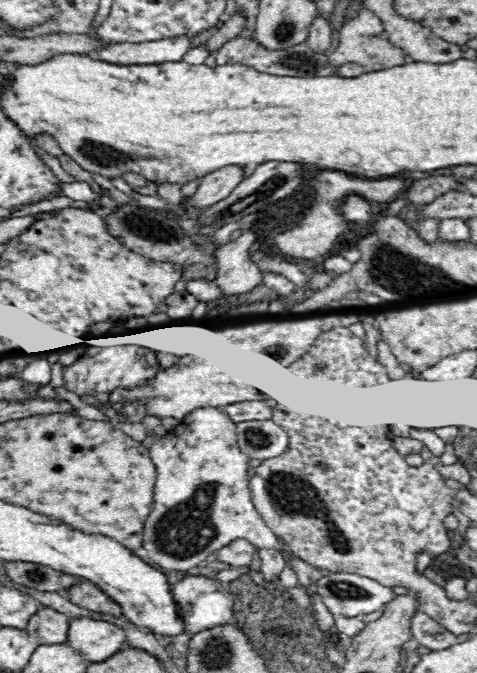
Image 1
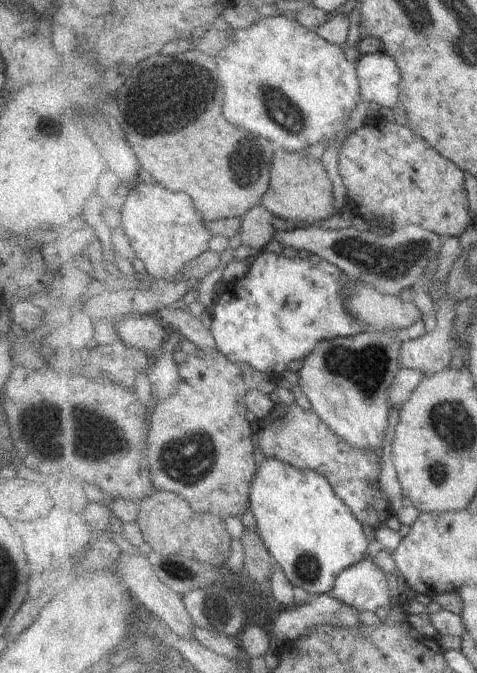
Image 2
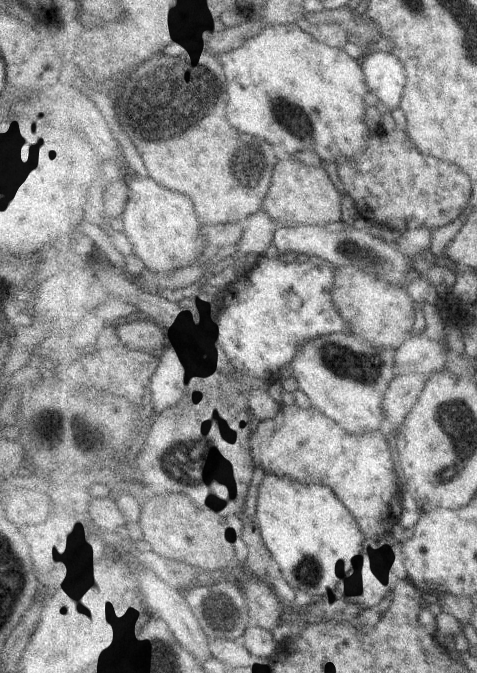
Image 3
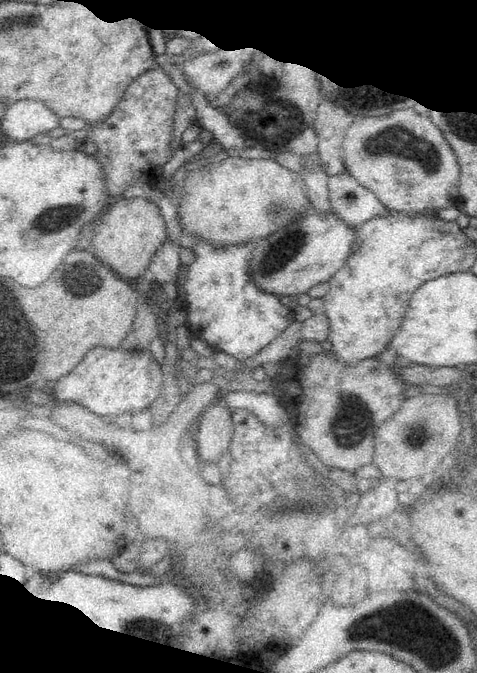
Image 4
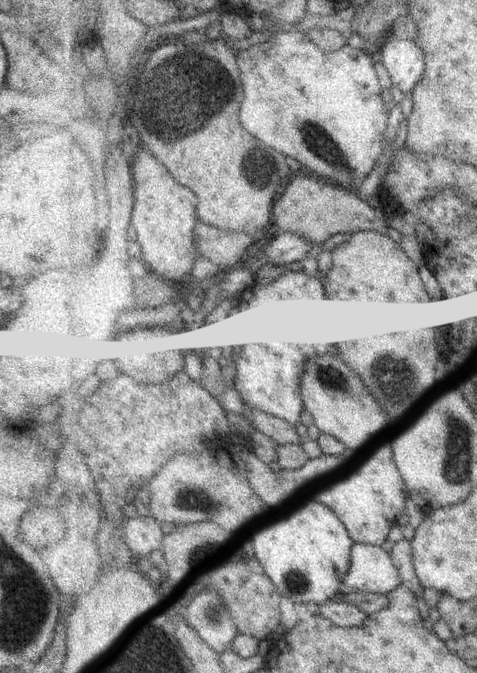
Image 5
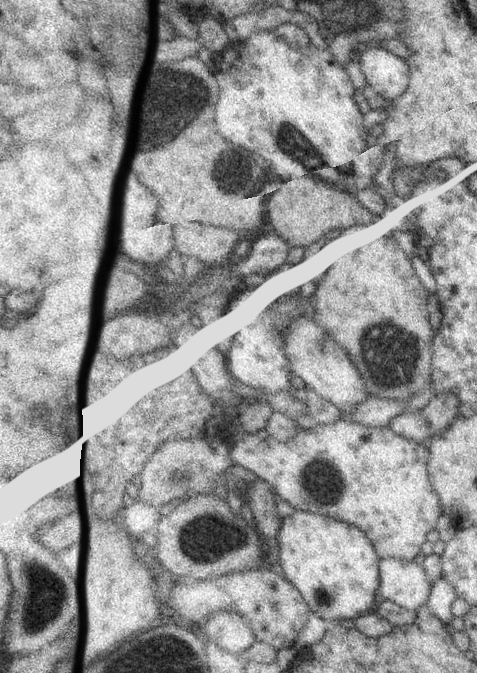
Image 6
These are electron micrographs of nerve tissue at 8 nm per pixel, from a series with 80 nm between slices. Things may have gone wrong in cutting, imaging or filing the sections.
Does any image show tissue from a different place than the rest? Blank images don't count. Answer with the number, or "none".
1

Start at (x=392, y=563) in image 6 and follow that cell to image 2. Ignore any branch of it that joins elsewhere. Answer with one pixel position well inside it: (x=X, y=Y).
(x=365, y=587)

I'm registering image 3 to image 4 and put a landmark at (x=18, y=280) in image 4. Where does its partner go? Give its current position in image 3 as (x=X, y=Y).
(x=234, y=109)

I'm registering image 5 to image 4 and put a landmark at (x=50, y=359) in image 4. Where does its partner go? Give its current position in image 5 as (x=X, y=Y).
(x=169, y=151)

